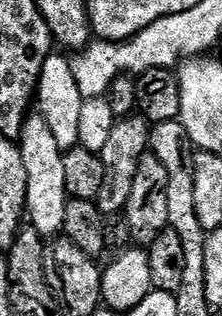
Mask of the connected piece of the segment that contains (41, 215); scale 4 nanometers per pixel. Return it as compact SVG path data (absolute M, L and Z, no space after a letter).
M35 113L22 127L20 138L22 156L26 166L26 207L28 219L43 237L54 237L63 230L68 196L64 181L64 149L56 141L46 116Z

